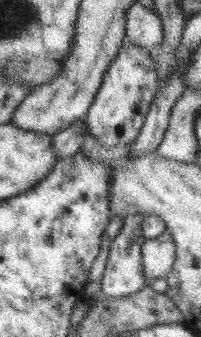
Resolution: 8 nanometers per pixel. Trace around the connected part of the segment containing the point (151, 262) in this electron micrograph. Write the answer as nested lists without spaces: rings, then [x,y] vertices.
[[[168,232],[142,245],[141,258],[145,262],[144,278],[147,283],[156,278],[166,278],[174,264],[175,252],[176,244]]]

